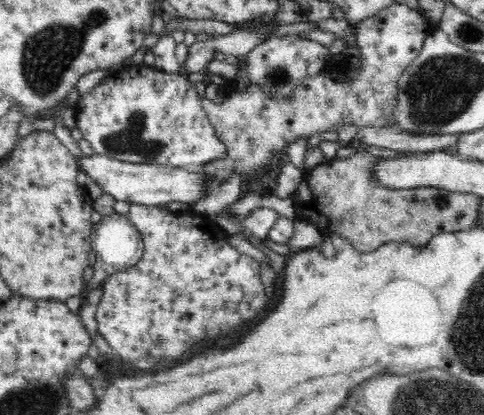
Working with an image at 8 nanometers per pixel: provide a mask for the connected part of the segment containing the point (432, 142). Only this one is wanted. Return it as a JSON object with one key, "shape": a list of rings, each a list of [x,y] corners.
{"shape":[[[366,126],[357,128],[353,139],[372,146],[373,150],[394,152],[424,152],[452,147],[458,142],[458,135],[422,133],[416,135],[396,127]]]}

